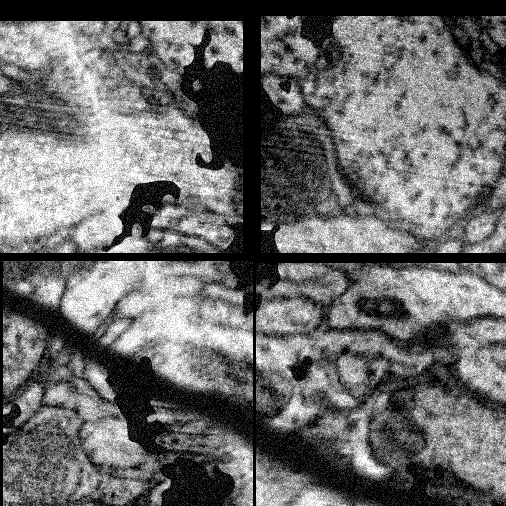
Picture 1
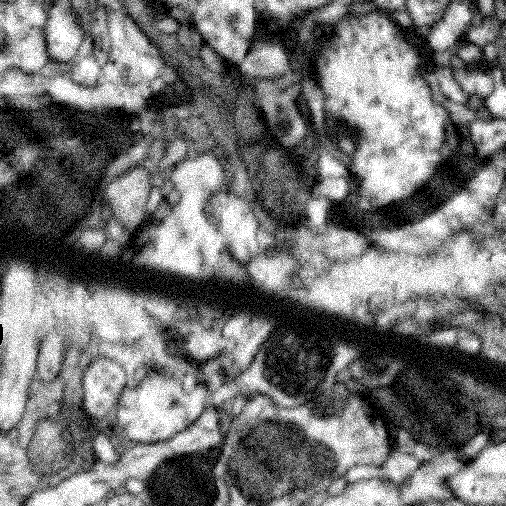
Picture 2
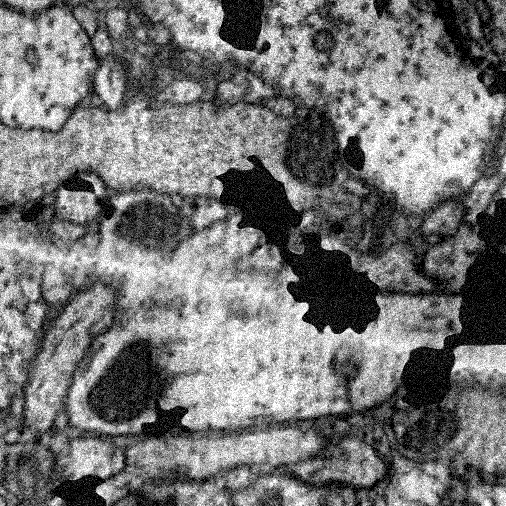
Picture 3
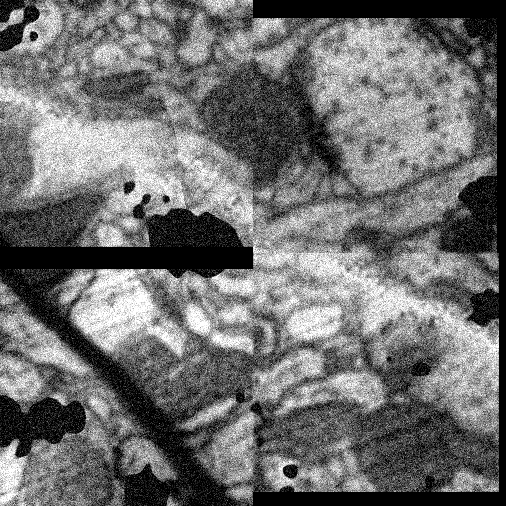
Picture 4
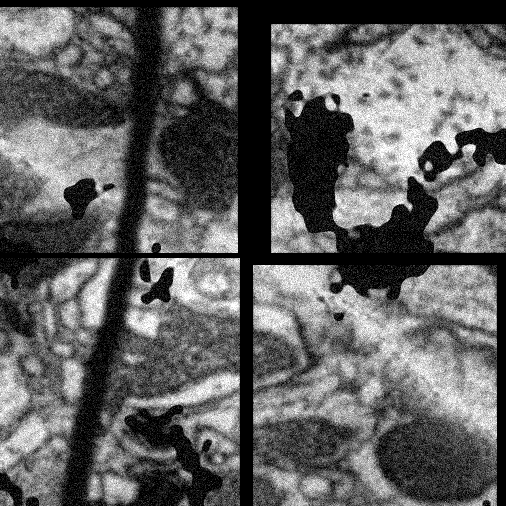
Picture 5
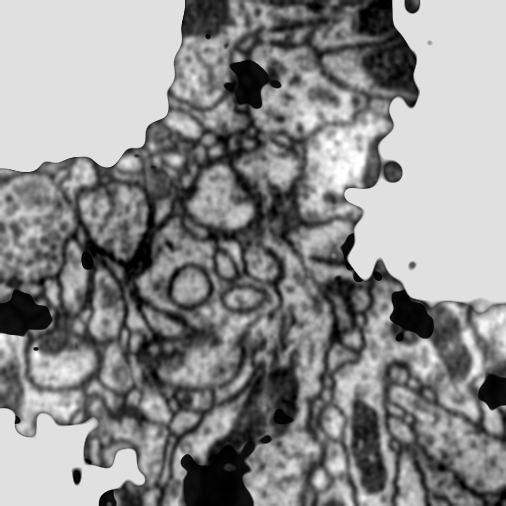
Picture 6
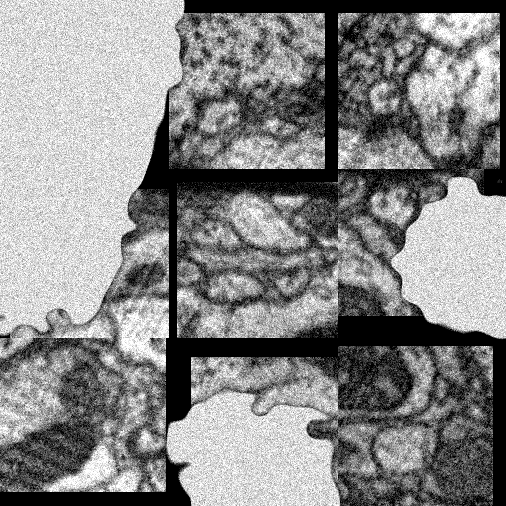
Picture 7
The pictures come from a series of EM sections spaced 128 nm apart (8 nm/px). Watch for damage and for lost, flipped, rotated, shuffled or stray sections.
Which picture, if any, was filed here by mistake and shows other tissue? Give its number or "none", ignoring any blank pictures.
6

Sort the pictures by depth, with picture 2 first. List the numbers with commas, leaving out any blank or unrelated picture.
2, 4, 5, 1, 7, 3

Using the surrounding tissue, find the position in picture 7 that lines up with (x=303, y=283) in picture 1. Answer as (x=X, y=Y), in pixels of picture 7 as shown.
(x=199, y=245)

